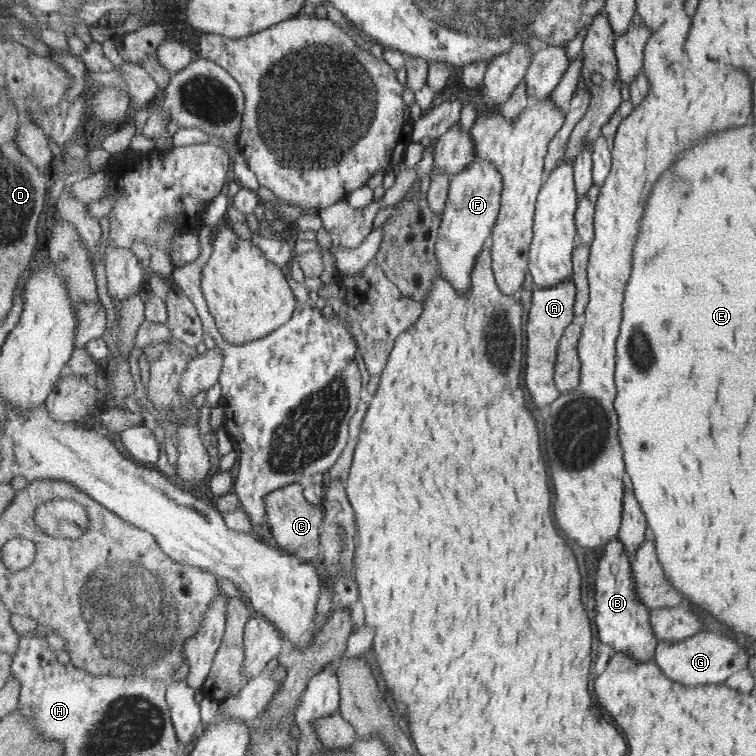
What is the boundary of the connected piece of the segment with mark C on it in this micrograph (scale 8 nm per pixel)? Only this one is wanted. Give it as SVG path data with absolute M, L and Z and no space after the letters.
M289 484L287 487L279 488L266 496L268 525L272 531L274 545L288 555L296 555L303 560L315 560L321 553L322 528L324 524L324 510L317 507L306 498L306 489L300 484Z

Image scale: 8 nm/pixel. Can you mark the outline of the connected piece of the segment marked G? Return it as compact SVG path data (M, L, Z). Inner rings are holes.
M701 630L695 636L681 640L681 642L661 642L653 660L659 664L663 672L670 680L678 681L682 684L691 685L717 685L723 683L726 678L745 668L747 654L743 656L743 646L737 646L733 640L729 640L723 634Z

